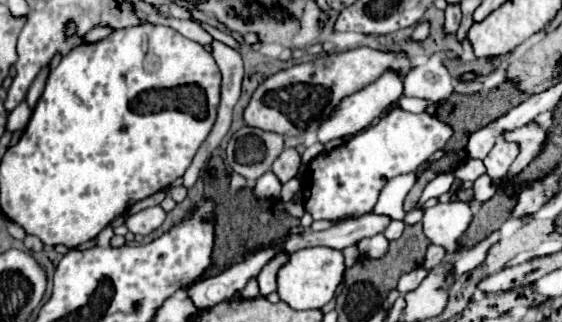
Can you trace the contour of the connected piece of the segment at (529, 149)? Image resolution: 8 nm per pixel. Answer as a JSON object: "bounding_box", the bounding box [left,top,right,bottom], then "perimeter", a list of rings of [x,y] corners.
{"bounding_box":[504,123,546,177],"perimeter":[[[528,123],[528,125],[524,125],[516,131],[504,133],[504,139],[506,141],[516,141],[520,145],[520,155],[516,157],[516,161],[512,163],[512,167],[508,171],[508,175],[514,177],[542,151],[542,145],[546,141],[546,131],[538,123]]]}

